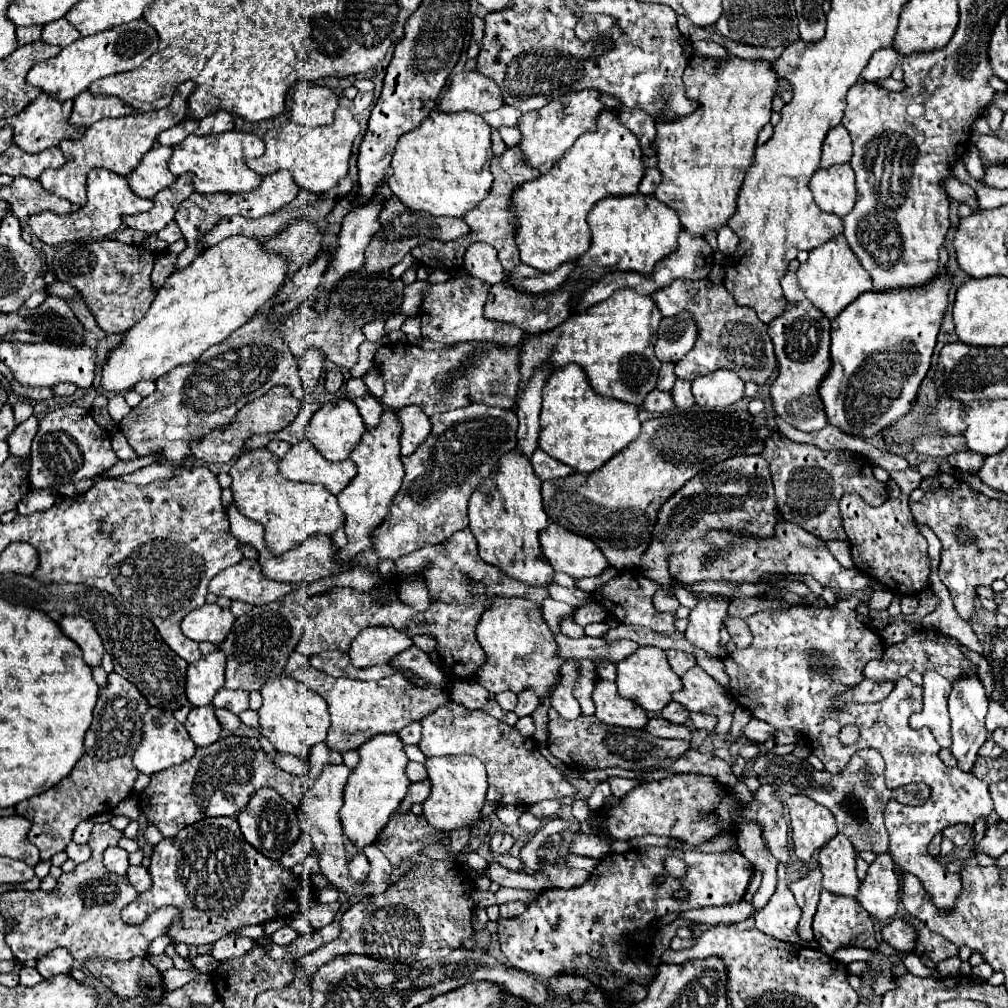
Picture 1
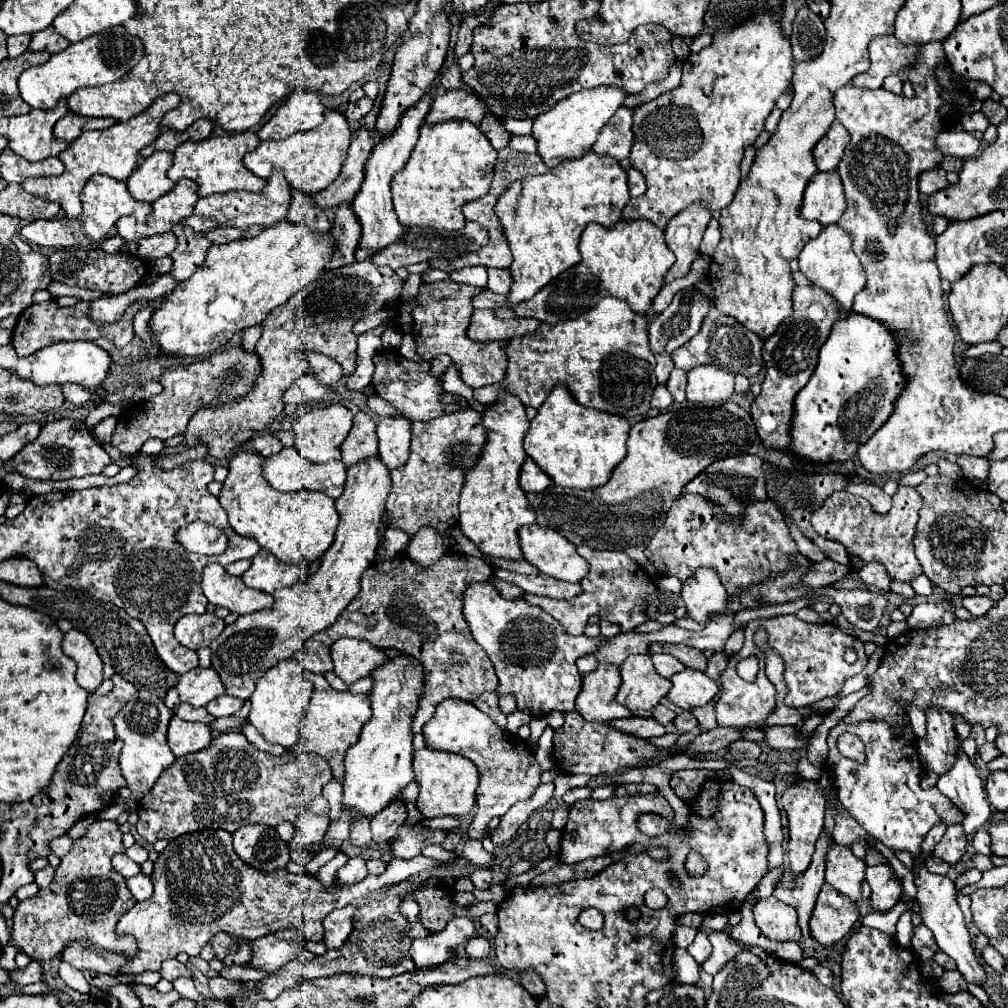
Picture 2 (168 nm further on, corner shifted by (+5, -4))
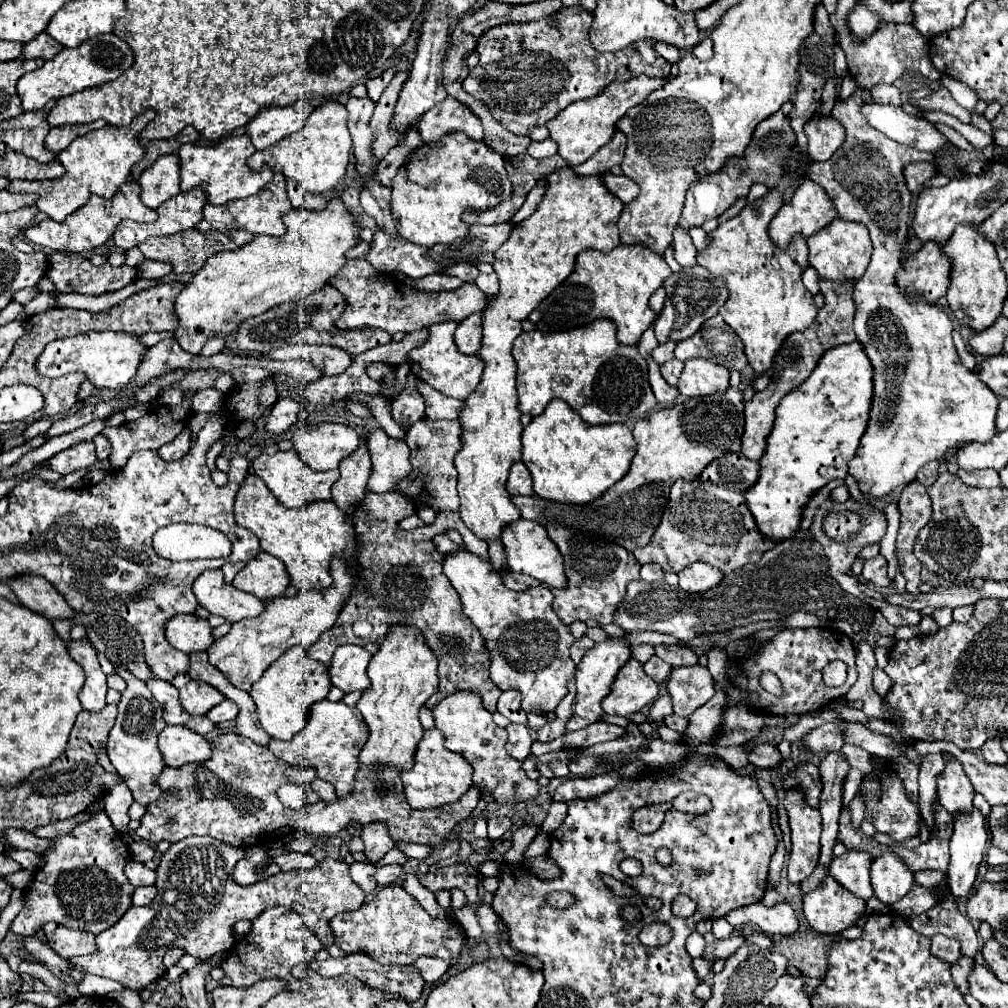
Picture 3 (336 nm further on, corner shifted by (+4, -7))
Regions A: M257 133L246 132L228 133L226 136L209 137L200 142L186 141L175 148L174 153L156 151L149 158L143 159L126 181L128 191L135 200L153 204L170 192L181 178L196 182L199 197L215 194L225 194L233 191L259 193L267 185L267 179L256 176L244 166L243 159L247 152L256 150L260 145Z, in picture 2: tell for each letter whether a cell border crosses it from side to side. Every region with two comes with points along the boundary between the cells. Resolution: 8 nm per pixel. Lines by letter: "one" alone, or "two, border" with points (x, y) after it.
A: two, border (173, 153), (166, 174), (174, 183)

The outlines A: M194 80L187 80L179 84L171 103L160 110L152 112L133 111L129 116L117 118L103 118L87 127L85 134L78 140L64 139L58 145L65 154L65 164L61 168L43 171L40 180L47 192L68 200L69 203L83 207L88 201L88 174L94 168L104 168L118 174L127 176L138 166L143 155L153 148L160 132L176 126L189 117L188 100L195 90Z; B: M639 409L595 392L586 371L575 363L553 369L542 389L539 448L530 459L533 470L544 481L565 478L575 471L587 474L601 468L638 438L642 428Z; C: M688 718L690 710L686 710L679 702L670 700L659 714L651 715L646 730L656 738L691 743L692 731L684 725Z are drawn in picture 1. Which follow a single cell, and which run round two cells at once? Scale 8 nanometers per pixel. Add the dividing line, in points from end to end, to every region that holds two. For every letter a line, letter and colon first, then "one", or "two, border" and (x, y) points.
A: one
B: two, border (539, 447), (558, 459), (576, 470)
C: two, border (659, 714), (672, 723), (683, 725)

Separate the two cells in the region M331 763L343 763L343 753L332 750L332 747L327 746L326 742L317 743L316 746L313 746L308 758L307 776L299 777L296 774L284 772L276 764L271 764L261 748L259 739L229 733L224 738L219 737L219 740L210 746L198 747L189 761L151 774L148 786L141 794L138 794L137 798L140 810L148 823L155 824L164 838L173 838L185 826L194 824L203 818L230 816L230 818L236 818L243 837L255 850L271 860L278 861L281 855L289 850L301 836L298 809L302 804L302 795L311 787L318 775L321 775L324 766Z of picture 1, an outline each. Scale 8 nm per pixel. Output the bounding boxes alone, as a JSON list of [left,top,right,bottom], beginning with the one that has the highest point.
[[138,733,343,838],[236,787,302,861]]

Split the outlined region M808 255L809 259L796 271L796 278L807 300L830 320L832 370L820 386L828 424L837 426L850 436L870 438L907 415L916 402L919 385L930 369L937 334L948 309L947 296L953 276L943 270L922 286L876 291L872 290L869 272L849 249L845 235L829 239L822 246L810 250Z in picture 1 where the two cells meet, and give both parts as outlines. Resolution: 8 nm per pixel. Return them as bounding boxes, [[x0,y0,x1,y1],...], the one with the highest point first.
[[796,235,873,321],[820,270,953,438]]

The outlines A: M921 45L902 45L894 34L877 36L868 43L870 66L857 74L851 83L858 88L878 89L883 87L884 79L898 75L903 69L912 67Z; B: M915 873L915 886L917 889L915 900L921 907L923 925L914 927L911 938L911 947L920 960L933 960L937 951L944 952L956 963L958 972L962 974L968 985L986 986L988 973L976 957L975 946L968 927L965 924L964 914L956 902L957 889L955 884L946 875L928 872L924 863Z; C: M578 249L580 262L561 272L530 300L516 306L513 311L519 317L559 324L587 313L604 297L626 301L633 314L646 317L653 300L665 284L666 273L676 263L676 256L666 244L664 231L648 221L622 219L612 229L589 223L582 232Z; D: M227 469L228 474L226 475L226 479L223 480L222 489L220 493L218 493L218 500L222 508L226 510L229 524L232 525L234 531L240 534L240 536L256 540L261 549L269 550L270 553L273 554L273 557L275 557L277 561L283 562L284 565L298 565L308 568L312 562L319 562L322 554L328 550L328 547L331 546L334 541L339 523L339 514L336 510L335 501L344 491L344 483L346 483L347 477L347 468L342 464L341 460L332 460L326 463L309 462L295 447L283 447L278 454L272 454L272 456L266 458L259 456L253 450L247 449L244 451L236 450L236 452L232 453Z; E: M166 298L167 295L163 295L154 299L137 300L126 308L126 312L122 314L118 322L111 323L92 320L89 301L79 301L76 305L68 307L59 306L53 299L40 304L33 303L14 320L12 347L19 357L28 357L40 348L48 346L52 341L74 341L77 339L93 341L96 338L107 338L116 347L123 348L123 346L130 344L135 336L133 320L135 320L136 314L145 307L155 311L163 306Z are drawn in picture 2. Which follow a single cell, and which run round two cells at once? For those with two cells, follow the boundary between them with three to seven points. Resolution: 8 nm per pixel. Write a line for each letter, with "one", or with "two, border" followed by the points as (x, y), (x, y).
A: one
B: two, border (923, 925), (933, 934), (939, 950)
C: one
D: two, border (263, 458), (262, 476), (274, 489), (287, 493), (315, 490), (334, 501)
E: one

